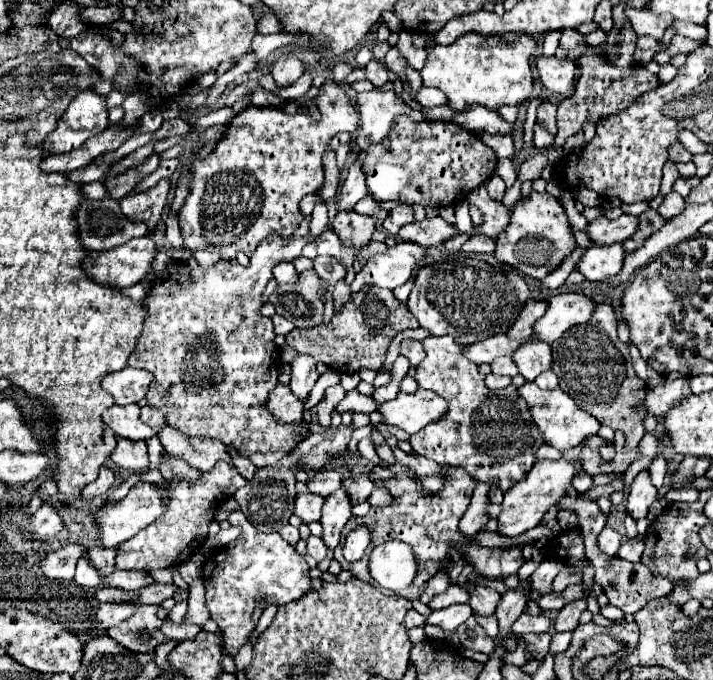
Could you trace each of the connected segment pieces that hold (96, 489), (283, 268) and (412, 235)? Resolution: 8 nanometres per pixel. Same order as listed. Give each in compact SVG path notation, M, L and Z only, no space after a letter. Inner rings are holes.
M102 466L98 478L96 478L94 482L90 482L88 486L84 486L82 496L84 496L84 498L96 498L96 496L102 496L102 494L108 492L108 488L110 488L112 484L114 484L114 474L112 474L112 470L106 468L106 466Z
M280 262L280 264L276 264L274 278L278 284L296 284L298 272L294 270L294 266L290 262Z
M426 218L422 222L410 222L408 226L402 226L398 232L398 240L410 240L418 242L422 246L438 246L456 236L456 226L444 222L444 218Z

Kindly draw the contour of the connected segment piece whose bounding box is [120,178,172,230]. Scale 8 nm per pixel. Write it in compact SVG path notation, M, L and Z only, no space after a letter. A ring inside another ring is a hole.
M164 178L146 192L140 192L134 196L124 196L120 200L122 214L132 220L144 220L148 224L148 228L154 230L158 220L161 219L166 202L168 202L170 188L172 188L170 178Z

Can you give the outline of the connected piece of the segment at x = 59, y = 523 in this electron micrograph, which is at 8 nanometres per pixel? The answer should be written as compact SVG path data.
M44 502L42 508L32 516L32 522L28 528L36 532L38 538L48 538L58 534L64 528L64 520L50 502Z

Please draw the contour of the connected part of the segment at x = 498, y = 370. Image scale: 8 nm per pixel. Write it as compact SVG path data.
M504 356L504 358L496 358L492 364L492 372L494 374L508 374L508 376L518 376L518 370L516 370L516 362L512 362L510 356Z

